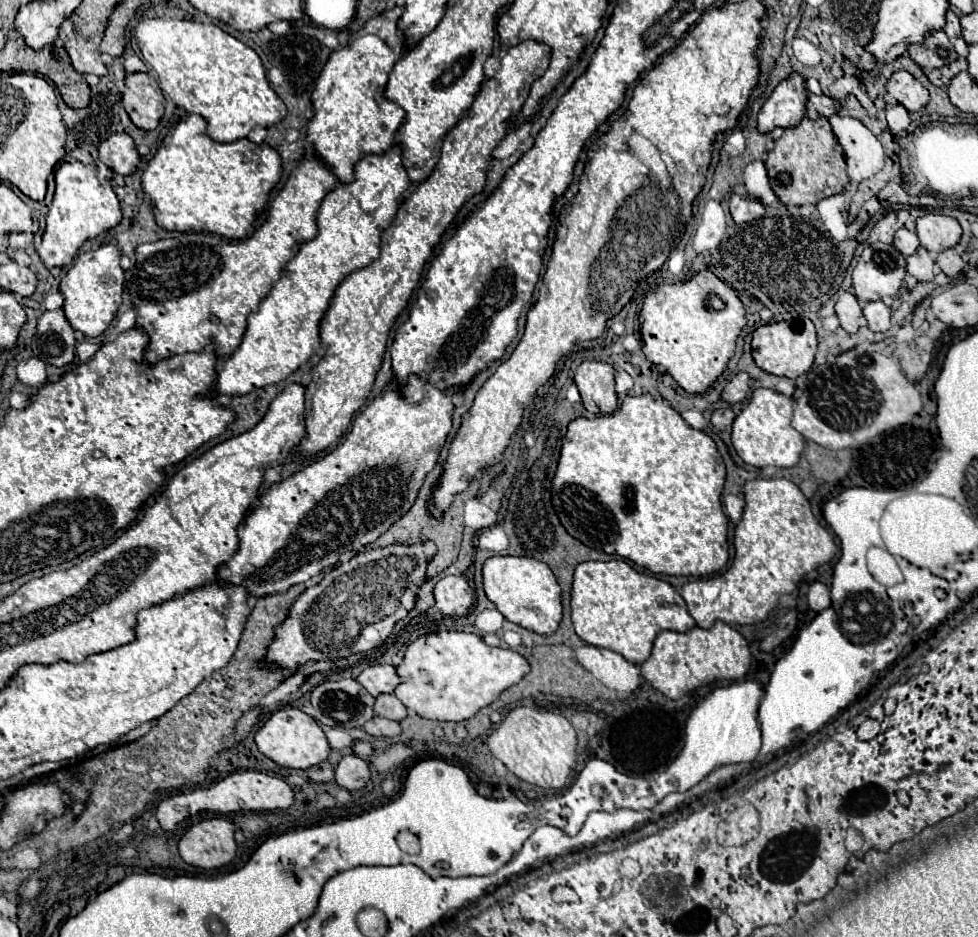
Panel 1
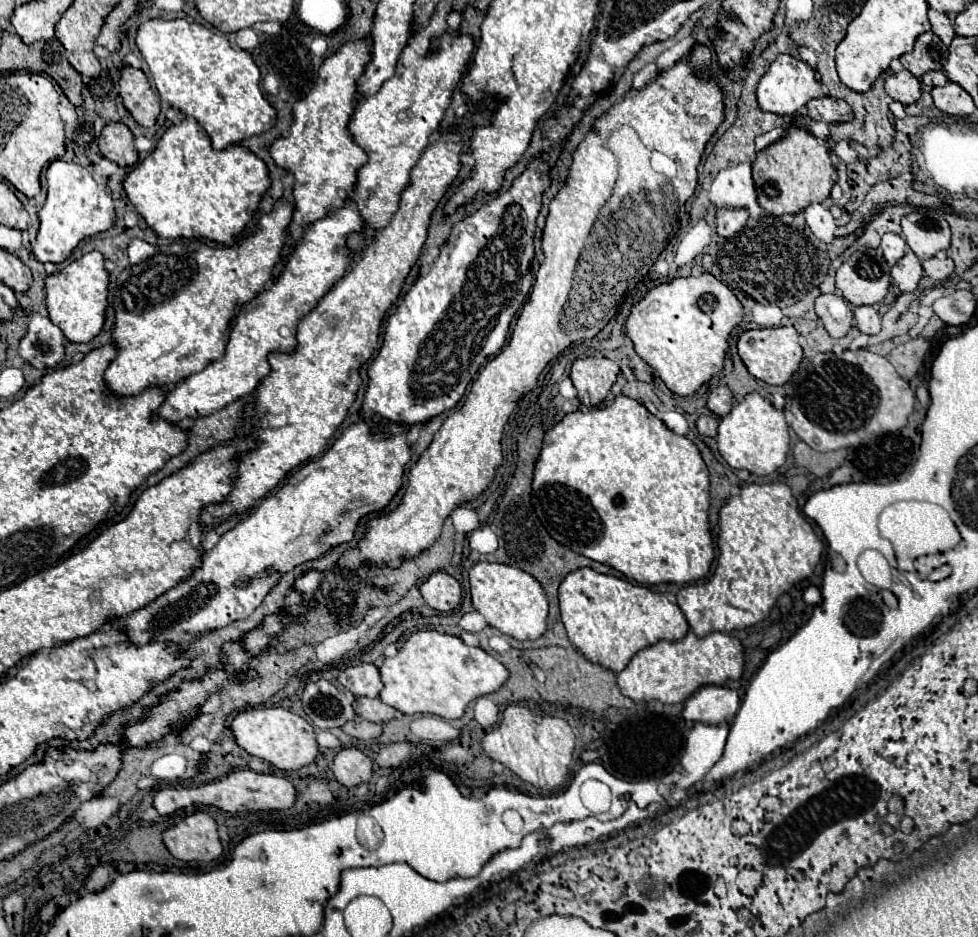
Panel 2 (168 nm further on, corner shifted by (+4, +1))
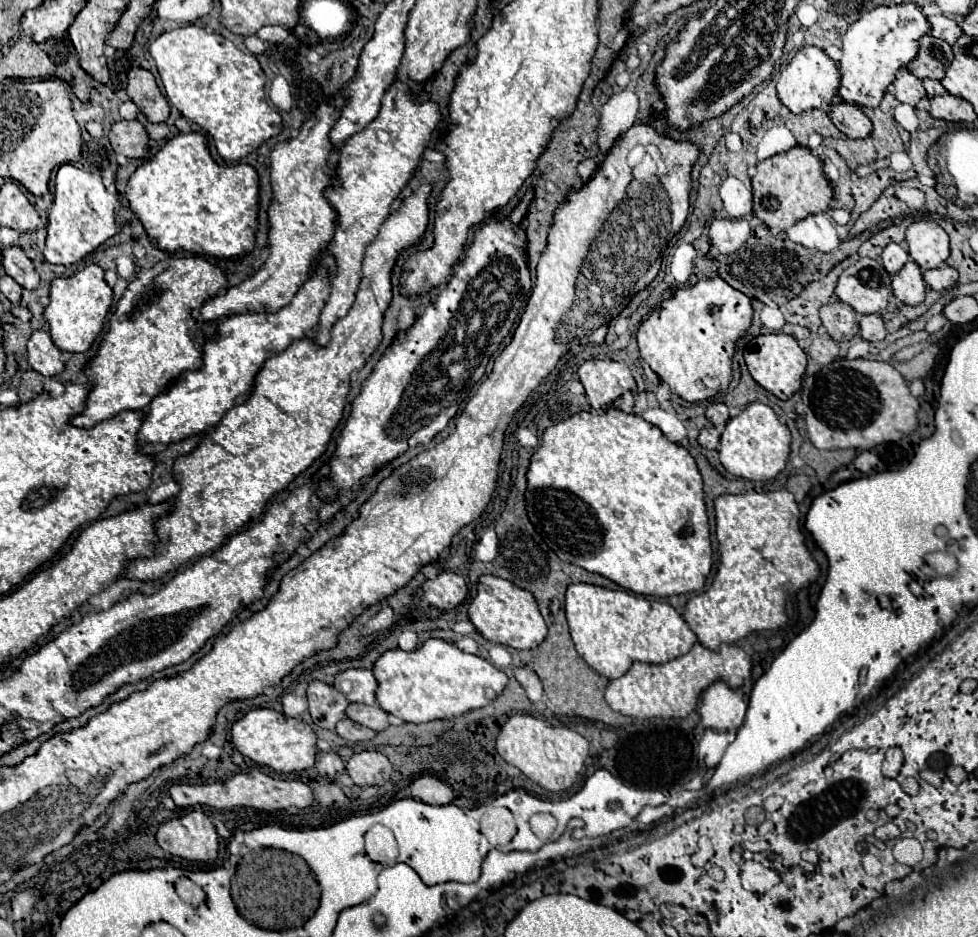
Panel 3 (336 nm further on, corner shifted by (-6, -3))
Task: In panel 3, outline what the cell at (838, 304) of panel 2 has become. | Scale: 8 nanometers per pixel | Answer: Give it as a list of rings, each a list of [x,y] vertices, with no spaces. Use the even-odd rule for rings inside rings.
[[[841,301],[823,305],[821,323],[827,329],[827,333],[839,343],[847,343],[855,335],[859,335],[859,325],[857,325],[855,311],[851,309],[851,305],[841,303]]]

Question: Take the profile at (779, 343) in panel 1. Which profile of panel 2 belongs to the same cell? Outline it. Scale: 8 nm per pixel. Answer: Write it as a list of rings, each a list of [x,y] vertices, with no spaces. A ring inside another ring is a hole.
[[[771,327],[771,329],[751,329],[741,333],[737,341],[739,357],[743,359],[749,373],[765,383],[783,385],[799,369],[803,359],[803,349],[799,345],[799,331],[795,327]]]

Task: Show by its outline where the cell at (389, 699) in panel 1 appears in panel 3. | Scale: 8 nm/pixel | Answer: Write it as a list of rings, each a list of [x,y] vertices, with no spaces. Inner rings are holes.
[[[351,703],[347,709],[345,709],[345,715],[359,723],[359,725],[365,725],[373,731],[383,731],[389,727],[387,723],[387,713],[381,709],[381,707],[369,707],[369,705],[361,705],[361,703]]]

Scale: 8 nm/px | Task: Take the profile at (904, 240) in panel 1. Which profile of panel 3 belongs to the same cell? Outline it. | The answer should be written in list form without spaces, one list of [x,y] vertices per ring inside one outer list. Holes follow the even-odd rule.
[[[891,243],[883,249],[881,253],[881,261],[883,261],[883,267],[889,275],[895,275],[907,261],[909,261],[909,253],[899,245],[899,243]]]

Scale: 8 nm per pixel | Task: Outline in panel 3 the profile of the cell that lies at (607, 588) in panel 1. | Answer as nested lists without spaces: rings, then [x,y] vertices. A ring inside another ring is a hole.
[[[589,583],[569,585],[565,613],[579,657],[607,679],[617,679],[635,663],[661,665],[685,655],[697,641],[685,619],[663,601],[647,599],[623,589],[611,591]]]

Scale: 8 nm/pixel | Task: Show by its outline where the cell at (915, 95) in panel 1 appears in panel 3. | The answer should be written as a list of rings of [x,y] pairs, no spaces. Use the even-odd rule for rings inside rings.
[[[901,67],[897,71],[897,77],[893,81],[893,93],[901,103],[907,103],[913,107],[925,97],[925,89],[923,89],[921,79],[911,75],[905,67]]]

